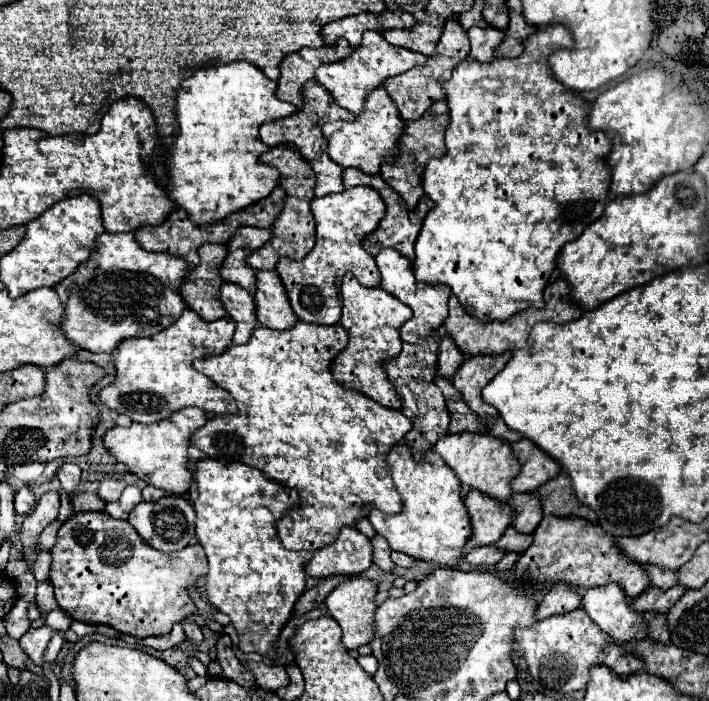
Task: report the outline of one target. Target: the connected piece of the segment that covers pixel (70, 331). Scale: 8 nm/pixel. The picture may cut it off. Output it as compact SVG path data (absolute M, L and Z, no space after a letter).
M130 232L100 234L96 244L98 250L92 258L56 286L66 308L62 328L72 344L90 352L114 352L126 338L142 338L162 332L188 308L180 296L184 276L190 272L186 260L164 252L146 252Z

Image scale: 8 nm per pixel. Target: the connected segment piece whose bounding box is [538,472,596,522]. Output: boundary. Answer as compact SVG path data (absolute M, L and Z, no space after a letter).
M560 472L556 478L542 484L538 494L542 498L546 516L580 516L596 522L596 514L588 506L580 504L580 500L576 500L570 476L566 472Z

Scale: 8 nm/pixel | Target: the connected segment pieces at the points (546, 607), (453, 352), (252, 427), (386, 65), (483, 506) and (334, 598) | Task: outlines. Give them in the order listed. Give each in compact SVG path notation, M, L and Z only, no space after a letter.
M554 584L550 592L544 596L540 602L536 616L538 620L554 616L554 614L564 614L570 610L580 608L580 592L578 588L564 588L564 584Z
M444 336L438 352L438 374L444 378L452 378L462 362L464 354L460 352L460 348L456 348L456 342L450 336Z
M300 322L292 330L256 328L248 344L230 346L224 354L196 360L196 370L206 374L214 384L224 388L236 398L238 414L216 416L206 422L204 428L192 434L192 446L216 458L222 464L246 464L258 468L266 478L280 482L286 488L300 492L300 508L282 516L278 534L288 550L320 550L336 542L340 528L352 526L362 518L368 518L372 508L396 514L402 508L400 494L392 484L392 472L388 468L388 452L404 440L412 430L412 420L402 416L402 410L390 410L360 392L348 392L338 384L330 372L336 358L336 344L346 342L348 332L336 326L320 326Z
M366 32L362 44L354 50L354 54L350 58L344 58L336 64L324 64L320 68L316 68L316 80L330 90L332 98L336 100L336 104L340 104L342 108L360 114L364 110L364 100L368 98L368 92L380 88L384 84L384 80L398 76L402 72L408 72L414 66L424 66L426 64L426 56L420 56L418 52L410 52L406 48L398 48L392 46L384 40L384 36L380 32Z
M468 492L466 508L472 520L472 540L464 548L470 552L476 546L494 544L504 534L504 528L512 522L512 512L508 512L508 502L500 504L490 496L480 496L480 492Z
M360 576L360 578L346 578L326 598L328 614L338 620L338 624L342 628L342 642L344 642L344 646L348 650L354 650L354 648L360 648L360 646L372 642L372 636L374 636L374 612L378 608L376 594L378 594L378 582Z

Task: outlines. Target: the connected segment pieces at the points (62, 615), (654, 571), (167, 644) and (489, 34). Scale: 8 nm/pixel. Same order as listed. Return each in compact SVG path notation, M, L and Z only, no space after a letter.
M60 608L52 610L52 612L48 614L48 618L46 618L46 626L54 628L54 630L60 630L60 632L68 630L70 624L72 624L72 618L70 618L66 612L62 612Z
M646 566L646 572L650 576L650 584L658 586L658 588L672 588L678 584L678 576L676 576L676 570L670 570L670 568L660 568L660 566Z
M178 622L174 624L171 632L165 636L138 639L130 635L121 634L120 638L131 646L143 645L159 651L164 651L174 648L179 645L180 642L183 642L185 640L185 634L182 628L182 622Z
M488 26L488 28L470 28L468 38L470 38L470 44L472 44L470 56L474 60L488 62L488 60L496 58L494 50L496 50L496 44L500 44L500 40L504 40L504 32L492 28L492 26Z

